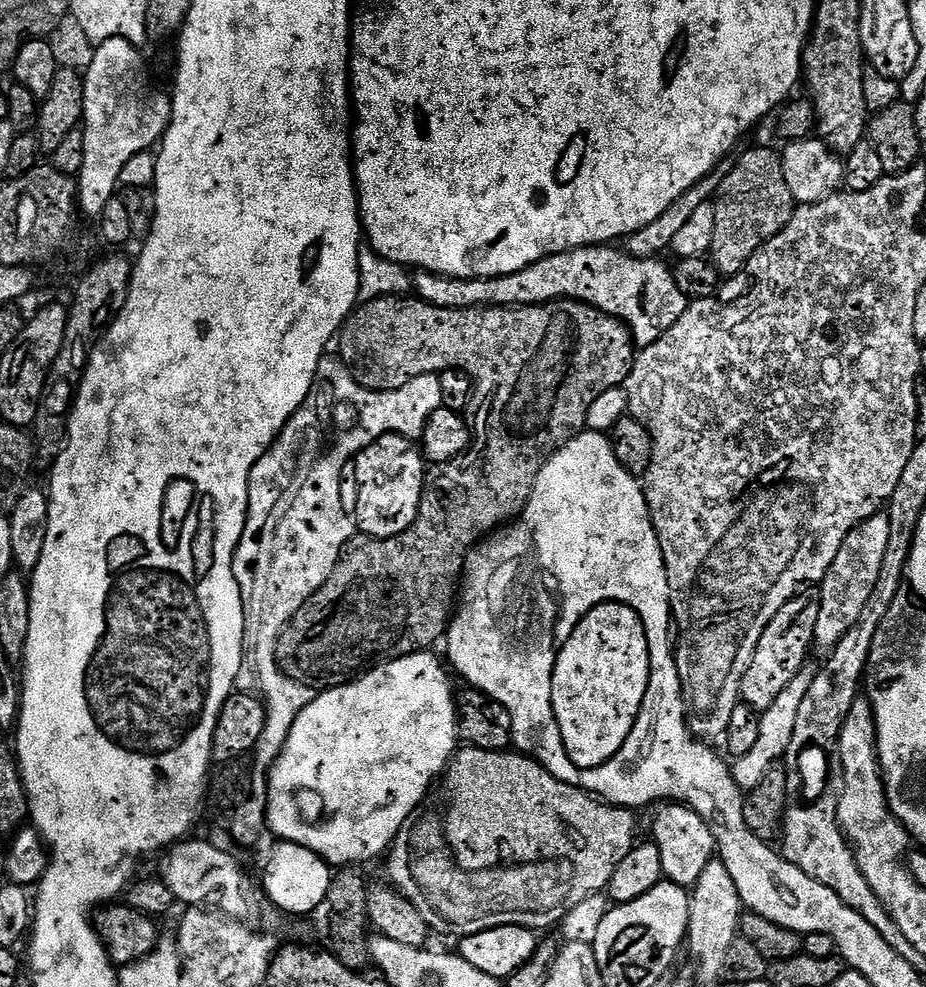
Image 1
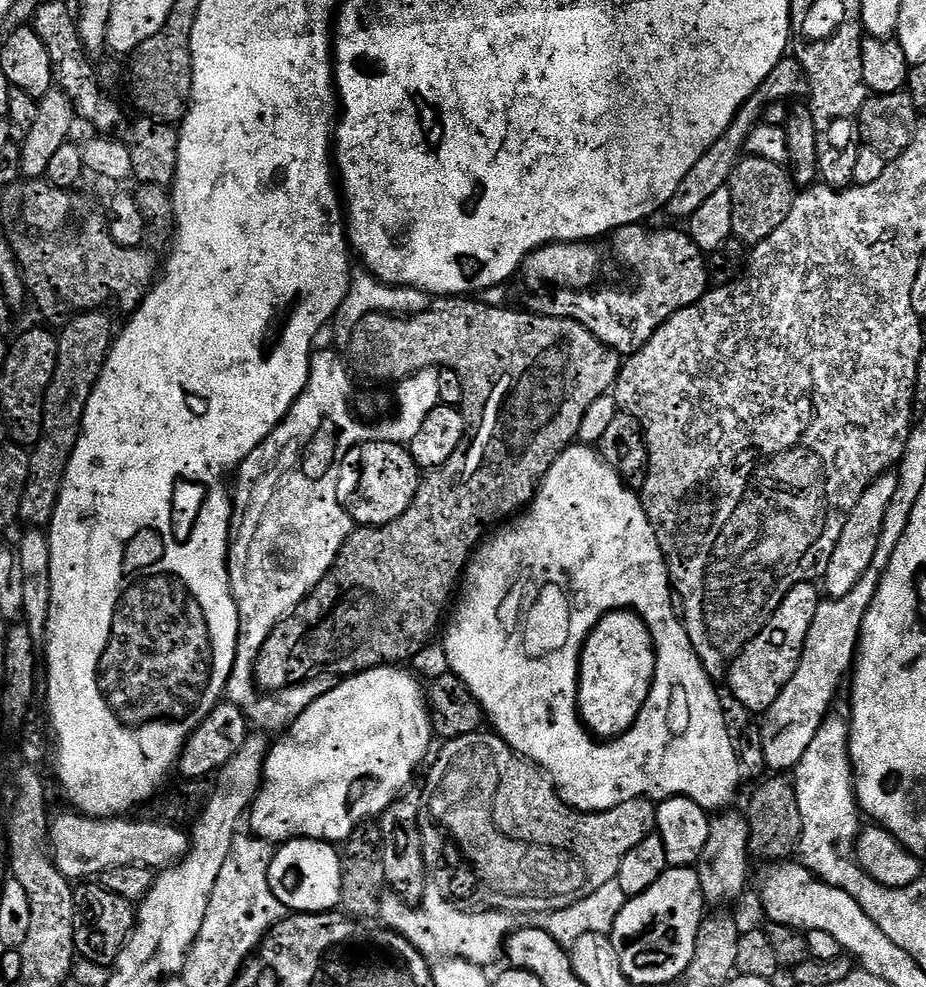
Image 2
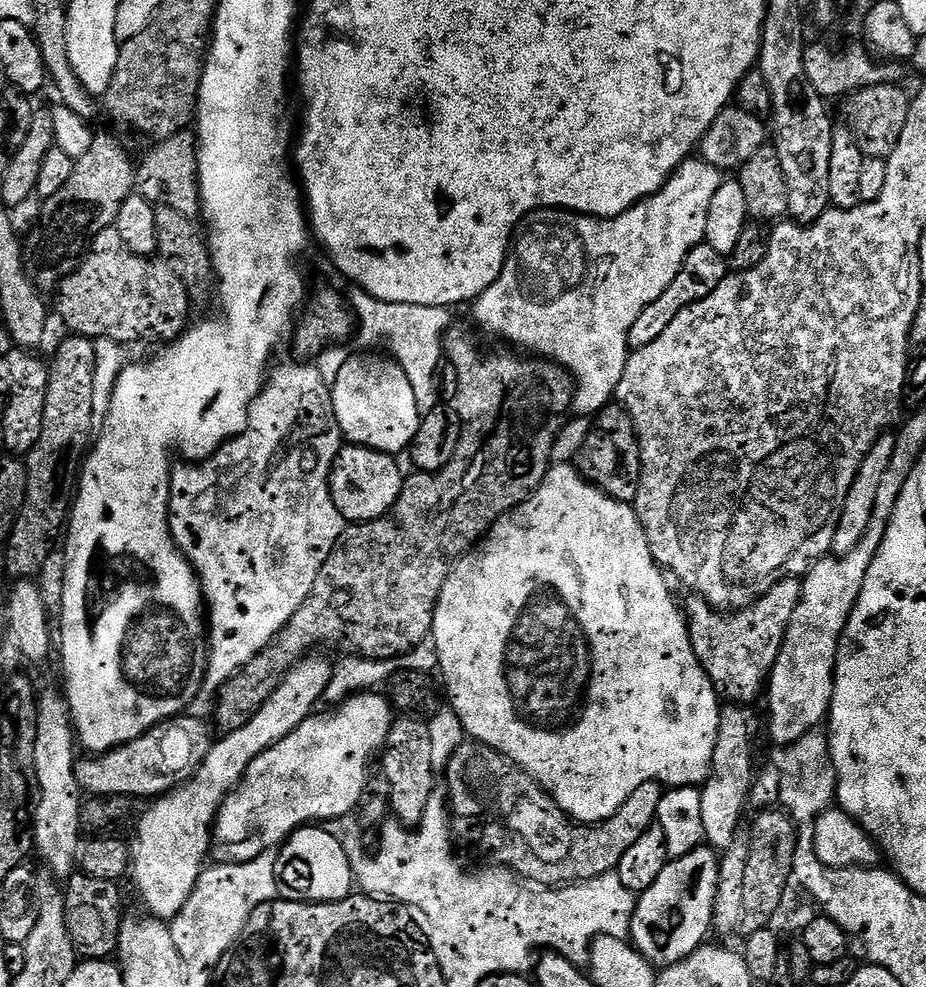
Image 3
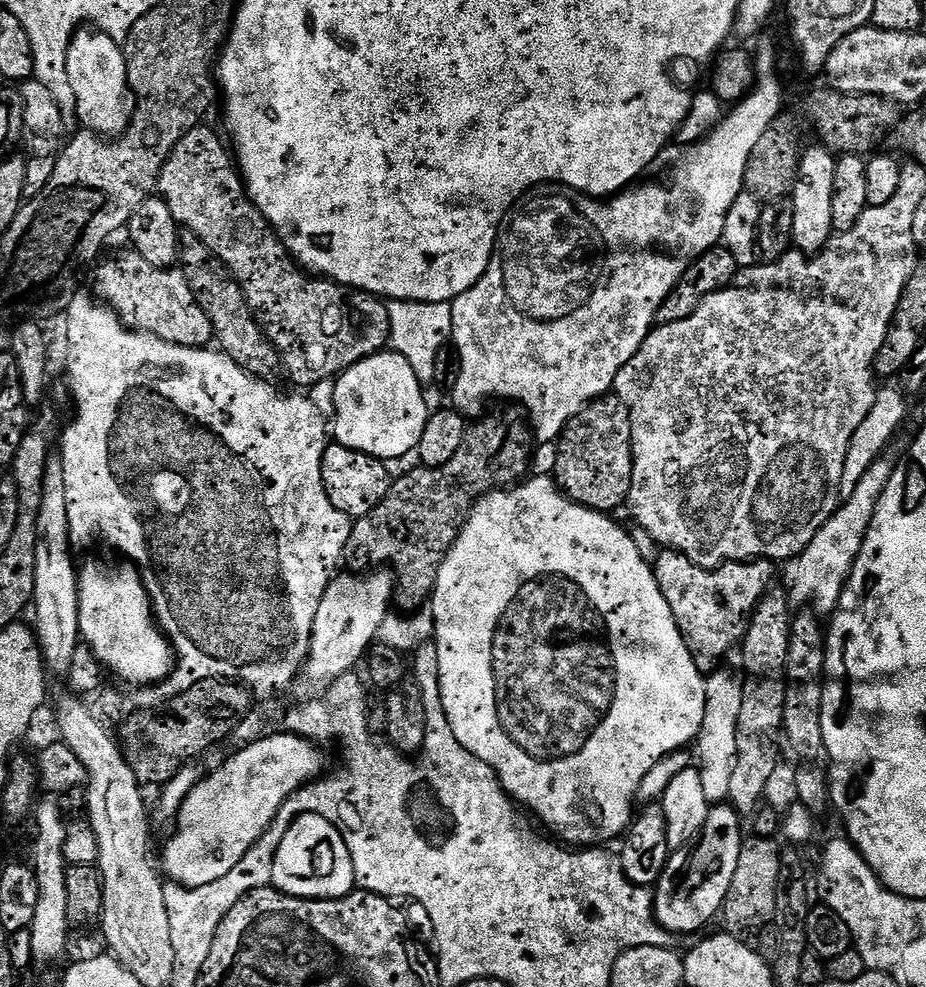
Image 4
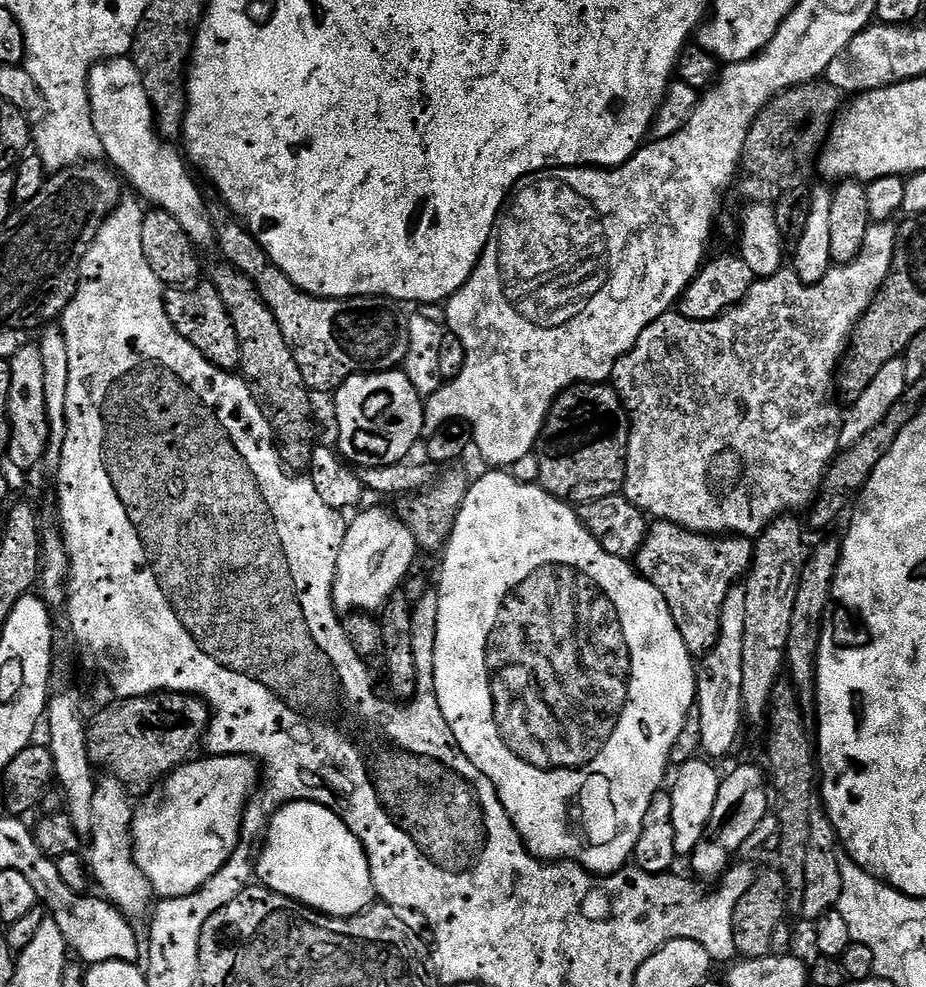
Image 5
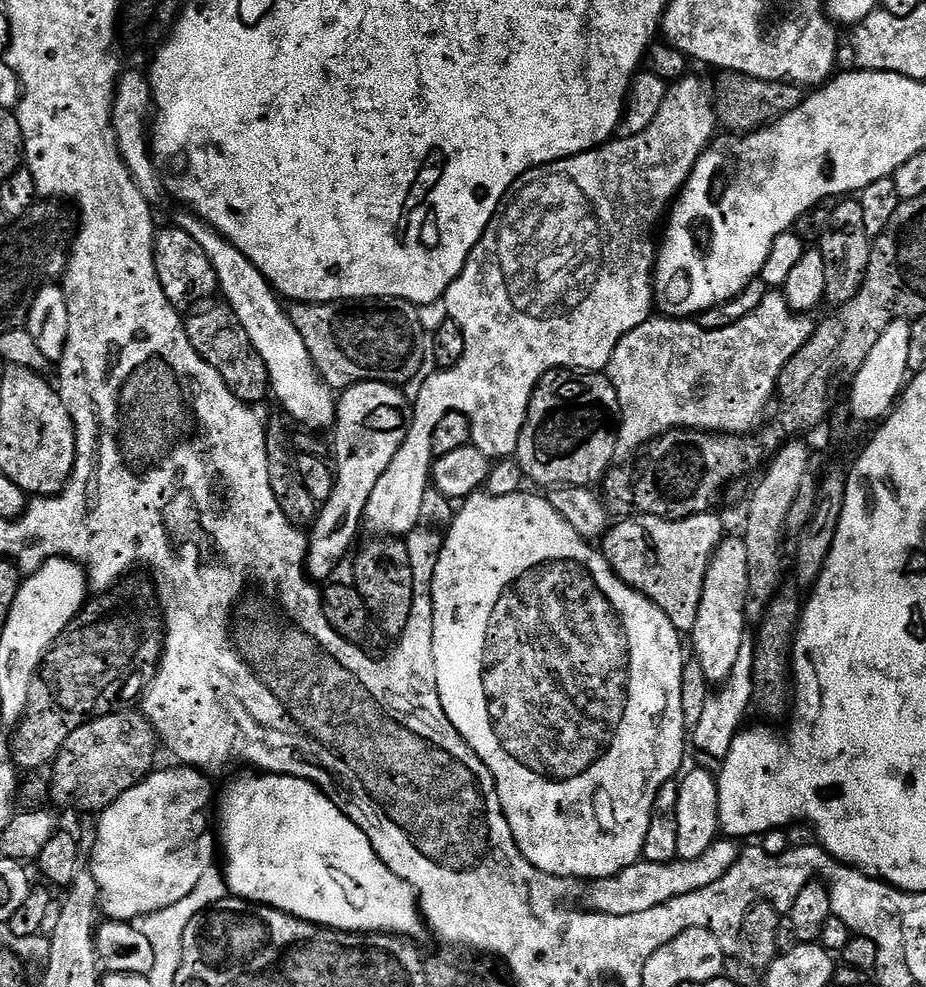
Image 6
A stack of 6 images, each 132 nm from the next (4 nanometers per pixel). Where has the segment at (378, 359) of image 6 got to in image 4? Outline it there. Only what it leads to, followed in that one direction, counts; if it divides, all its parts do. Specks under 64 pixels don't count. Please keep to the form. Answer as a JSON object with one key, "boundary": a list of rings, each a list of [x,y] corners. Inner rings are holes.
{"boundary":[[[201,126],[180,139],[162,166],[158,192],[166,206],[170,206],[170,214],[174,214],[177,224],[194,233],[232,271],[250,310],[256,313],[268,339],[280,353],[283,371],[288,371],[289,378],[304,387],[301,389],[309,390],[324,379],[339,377],[350,366],[389,347],[391,322],[387,303],[370,292],[361,292],[359,288],[349,288],[347,284],[337,284],[327,278],[309,278],[298,270],[287,246],[280,241],[280,235],[252,205],[233,153],[224,149],[214,129]]]}

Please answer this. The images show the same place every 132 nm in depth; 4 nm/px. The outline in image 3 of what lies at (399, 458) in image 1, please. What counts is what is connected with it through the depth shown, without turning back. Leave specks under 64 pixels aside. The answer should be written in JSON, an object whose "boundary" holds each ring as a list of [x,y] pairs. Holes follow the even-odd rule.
{"boundary":[[[344,446],[332,463],[332,472],[328,476],[328,489],[334,506],[348,522],[376,520],[394,506],[398,494],[406,479],[396,465],[397,457],[373,448]]]}

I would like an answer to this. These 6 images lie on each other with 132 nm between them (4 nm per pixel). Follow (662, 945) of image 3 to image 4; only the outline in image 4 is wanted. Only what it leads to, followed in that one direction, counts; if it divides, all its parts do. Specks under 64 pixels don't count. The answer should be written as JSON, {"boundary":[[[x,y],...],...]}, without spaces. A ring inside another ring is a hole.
{"boundary":[[[727,803],[709,807],[699,836],[692,843],[675,849],[668,857],[666,870],[654,888],[656,920],[668,932],[696,932],[721,915],[727,892],[737,873],[739,852],[746,839],[740,824],[742,817]]]}

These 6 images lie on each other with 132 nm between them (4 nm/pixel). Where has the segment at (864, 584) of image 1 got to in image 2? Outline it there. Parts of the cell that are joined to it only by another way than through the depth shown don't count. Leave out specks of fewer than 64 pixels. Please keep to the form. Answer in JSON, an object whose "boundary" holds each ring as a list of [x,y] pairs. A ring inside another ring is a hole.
{"boundary":[[[889,470],[865,490],[854,510],[850,510],[846,526],[842,526],[842,534],[834,546],[834,554],[830,554],[830,562],[822,577],[823,591],[831,599],[837,600],[848,594],[858,584],[858,578],[862,578],[862,574],[870,568],[870,562],[874,562],[874,550],[878,548],[882,522],[886,520],[886,509],[894,498],[894,490],[898,490],[898,478],[895,471]]]}

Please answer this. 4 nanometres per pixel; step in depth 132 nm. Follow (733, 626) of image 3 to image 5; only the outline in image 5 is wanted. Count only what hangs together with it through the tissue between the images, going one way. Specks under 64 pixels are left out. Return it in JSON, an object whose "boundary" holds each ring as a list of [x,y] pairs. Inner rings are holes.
{"boundary":[[[665,520],[649,527],[634,557],[634,567],[666,598],[670,614],[693,657],[703,657],[716,645],[726,594],[739,581],[736,580],[739,576],[747,577],[753,547],[753,541],[746,536],[691,532]]]}

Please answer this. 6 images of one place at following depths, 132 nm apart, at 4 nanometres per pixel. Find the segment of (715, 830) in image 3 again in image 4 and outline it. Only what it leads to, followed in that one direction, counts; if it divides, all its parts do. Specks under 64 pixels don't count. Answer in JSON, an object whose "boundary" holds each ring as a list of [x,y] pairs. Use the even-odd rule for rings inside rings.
{"boundary":[[[717,670],[705,679],[706,718],[702,718],[700,734],[694,741],[698,757],[698,771],[702,778],[702,791],[709,805],[725,803],[730,794],[730,781],[734,774],[734,762],[738,762],[738,713],[742,711],[743,675],[731,676]]]}

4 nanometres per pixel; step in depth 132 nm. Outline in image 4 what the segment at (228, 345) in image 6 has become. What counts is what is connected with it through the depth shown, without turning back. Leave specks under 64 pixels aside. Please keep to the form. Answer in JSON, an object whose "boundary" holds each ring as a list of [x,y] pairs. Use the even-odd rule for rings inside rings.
{"boundary":[[[134,250],[127,251],[118,253],[113,260],[106,261],[97,270],[97,293],[95,292],[95,295],[103,303],[107,304],[113,312],[117,312],[120,316],[120,321],[133,330],[149,333],[178,346],[208,348],[214,340],[212,323],[206,314],[206,310],[202,310],[198,298],[194,298],[194,290],[190,290],[188,280],[184,277],[183,271],[150,266],[150,262],[146,262],[146,258],[142,258],[142,254],[138,254]]]}

